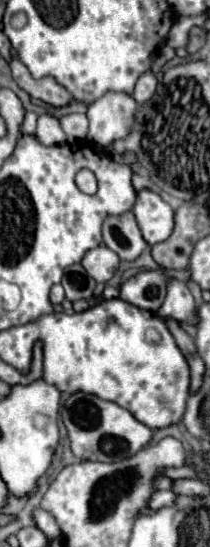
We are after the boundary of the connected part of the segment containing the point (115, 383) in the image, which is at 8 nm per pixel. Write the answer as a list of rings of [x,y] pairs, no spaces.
[[[104,299],[80,313],[42,315],[38,321],[34,321],[34,325],[36,341],[42,341],[46,383],[54,385],[62,393],[82,391],[88,395],[98,395],[106,401],[114,401],[120,407],[126,407],[140,423],[150,429],[162,429],[182,421],[190,391],[190,369],[164,319],[156,313],[130,307],[130,303],[122,299]]]

